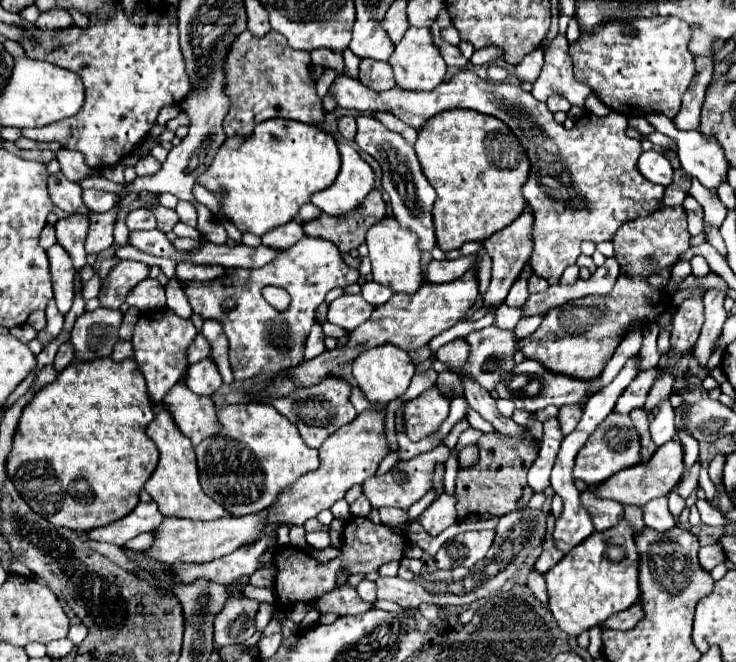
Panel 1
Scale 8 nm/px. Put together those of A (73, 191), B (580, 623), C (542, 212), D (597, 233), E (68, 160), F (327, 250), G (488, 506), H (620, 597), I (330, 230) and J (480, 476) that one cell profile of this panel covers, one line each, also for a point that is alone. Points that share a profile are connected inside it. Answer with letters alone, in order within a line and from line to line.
A
B H
C D
E
F
G J
I

